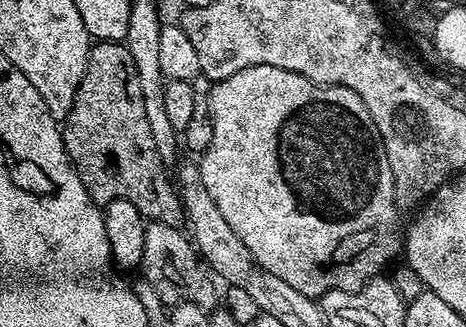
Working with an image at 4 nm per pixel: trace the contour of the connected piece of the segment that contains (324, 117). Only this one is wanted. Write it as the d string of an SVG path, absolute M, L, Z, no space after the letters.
M246 66L246 70L238 70L238 74L230 74L230 78L215 81L208 89L208 106L213 118L213 137L207 149L199 157L201 185L206 186L218 206L219 213L226 218L227 225L234 234L242 238L243 245L262 266L262 270L270 270L282 282L294 286L302 294L319 298L330 290L346 290L354 292L363 288L369 280L381 275L384 267L395 256L402 252L402 210L396 205L394 194L394 174L390 174L390 162L384 153L384 145L380 142L380 131L374 126L374 118L370 118L370 110L366 110L366 102L354 94L354 90L342 86L326 86L310 82L310 78L302 78L302 74L294 74L290 70L282 70L282 66Z

